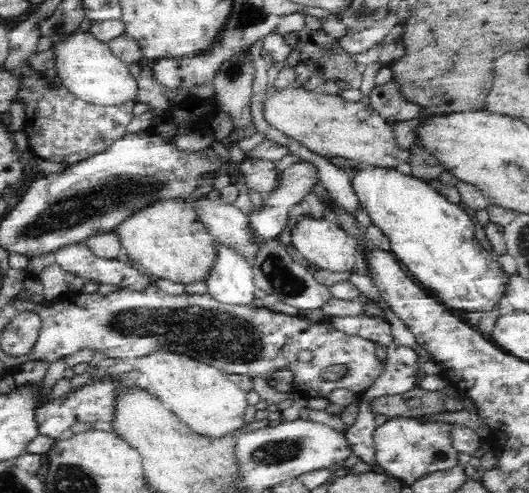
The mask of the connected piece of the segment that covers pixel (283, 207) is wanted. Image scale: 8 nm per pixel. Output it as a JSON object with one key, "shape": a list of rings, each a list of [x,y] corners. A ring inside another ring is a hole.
{"shape":[[[300,162],[288,167],[282,171],[282,174],[277,176],[277,181],[274,183],[274,188],[270,192],[263,194],[264,200],[258,206],[252,206],[252,210],[245,214],[247,218],[247,228],[255,242],[266,242],[275,239],[282,234],[282,226],[288,222],[288,214],[290,210],[301,202],[301,200],[312,192],[315,180],[318,179],[318,169],[310,167],[310,164]]]}

